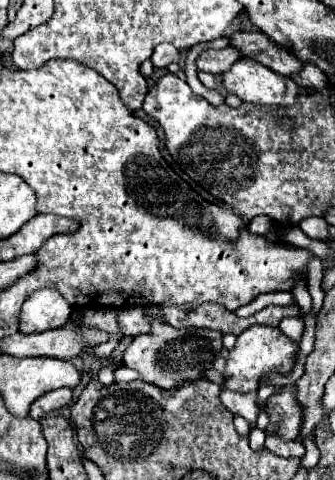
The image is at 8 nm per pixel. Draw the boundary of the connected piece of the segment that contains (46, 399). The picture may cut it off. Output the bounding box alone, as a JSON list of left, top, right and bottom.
[29,387,73,419]

